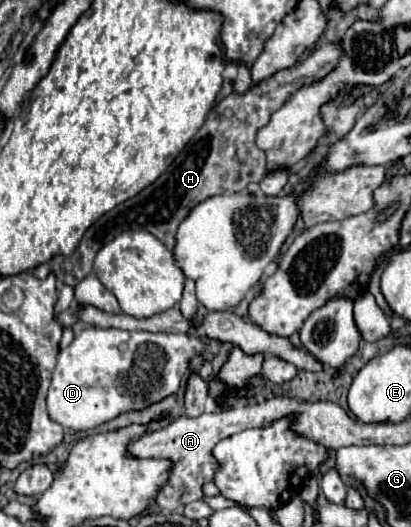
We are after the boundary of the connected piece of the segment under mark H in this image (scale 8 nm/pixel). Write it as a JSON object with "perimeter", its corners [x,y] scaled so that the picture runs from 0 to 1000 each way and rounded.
{"perimeter":[[[827,78],[793,82],[783,89],[769,89],[740,116],[720,120],[720,127],[691,131],[662,142],[657,150],[642,150],[637,157],[608,165],[599,180],[560,176],[535,195],[526,195],[521,207],[506,214],[491,245],[365,355],[355,355],[331,374],[292,385],[287,393],[248,408],[209,438],[195,469],[165,491],[136,484],[122,495],[131,522],[151,529],[161,541],[180,545],[224,518],[229,488],[243,476],[243,469],[273,457],[297,438],[360,438],[380,446],[418,476],[428,465],[433,427],[457,412],[457,400],[467,400],[477,385],[491,385],[516,370],[594,362],[603,347],[633,347],[633,340],[647,332],[647,294],[618,271],[623,249],[642,241],[642,233],[652,233],[652,226],[662,222],[662,211],[676,211],[730,165],[779,154],[788,150],[788,142],[813,135],[818,120],[827,116],[827,104],[837,104]]]}

